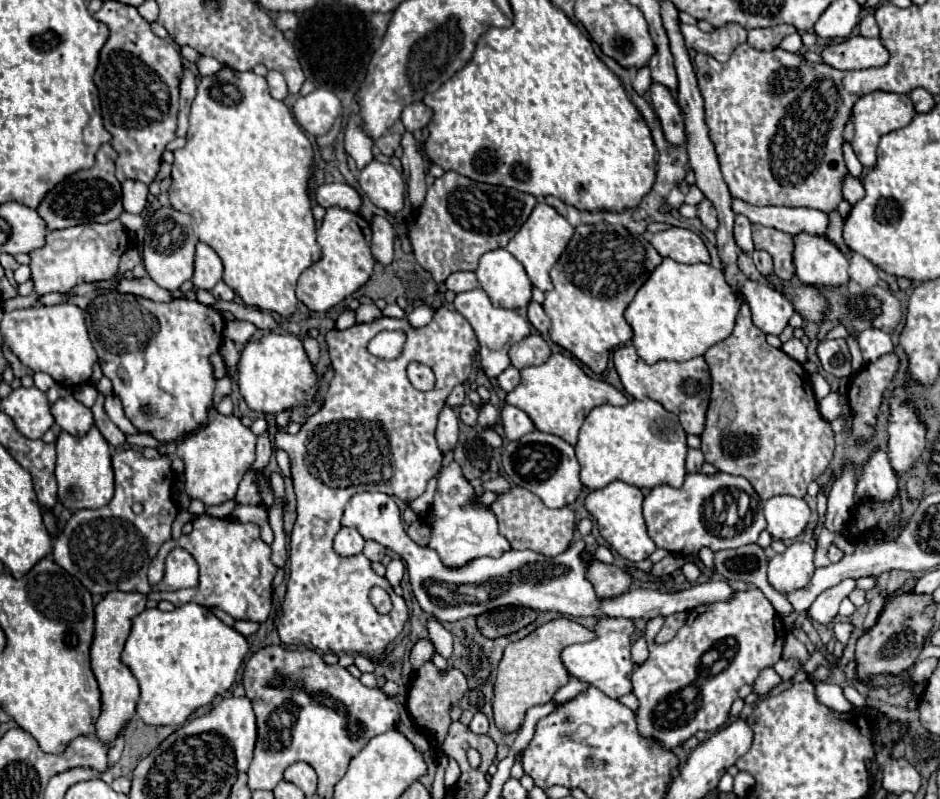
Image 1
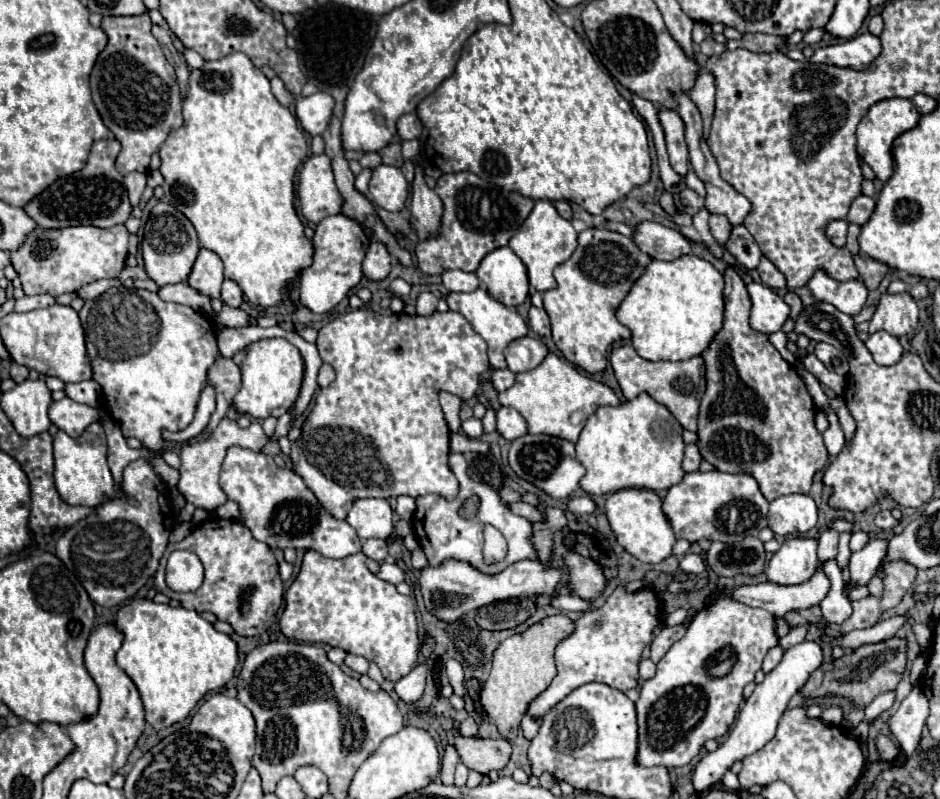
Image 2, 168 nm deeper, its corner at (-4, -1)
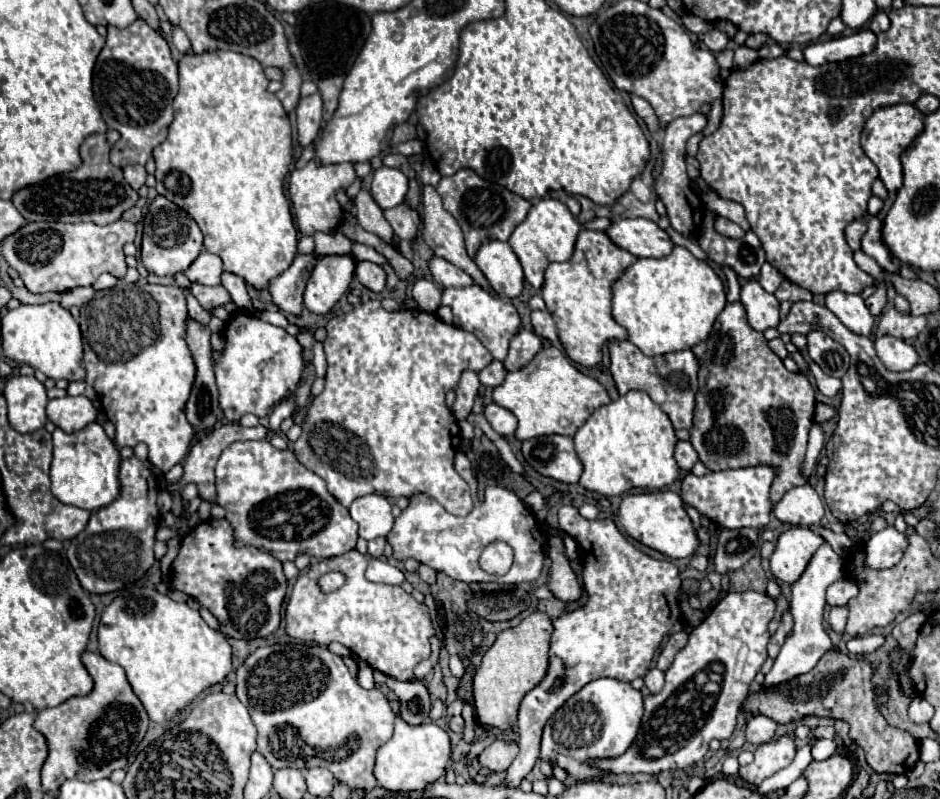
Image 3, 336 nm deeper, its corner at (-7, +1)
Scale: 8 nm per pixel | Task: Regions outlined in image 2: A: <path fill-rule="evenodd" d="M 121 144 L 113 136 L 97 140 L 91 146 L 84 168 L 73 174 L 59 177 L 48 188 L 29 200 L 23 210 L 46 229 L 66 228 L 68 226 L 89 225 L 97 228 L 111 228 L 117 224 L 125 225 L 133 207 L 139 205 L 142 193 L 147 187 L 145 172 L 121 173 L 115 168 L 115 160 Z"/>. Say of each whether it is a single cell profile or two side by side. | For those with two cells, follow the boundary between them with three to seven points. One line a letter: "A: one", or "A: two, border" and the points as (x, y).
A: two, border (124, 174), (122, 176), (124, 187), (133, 206)

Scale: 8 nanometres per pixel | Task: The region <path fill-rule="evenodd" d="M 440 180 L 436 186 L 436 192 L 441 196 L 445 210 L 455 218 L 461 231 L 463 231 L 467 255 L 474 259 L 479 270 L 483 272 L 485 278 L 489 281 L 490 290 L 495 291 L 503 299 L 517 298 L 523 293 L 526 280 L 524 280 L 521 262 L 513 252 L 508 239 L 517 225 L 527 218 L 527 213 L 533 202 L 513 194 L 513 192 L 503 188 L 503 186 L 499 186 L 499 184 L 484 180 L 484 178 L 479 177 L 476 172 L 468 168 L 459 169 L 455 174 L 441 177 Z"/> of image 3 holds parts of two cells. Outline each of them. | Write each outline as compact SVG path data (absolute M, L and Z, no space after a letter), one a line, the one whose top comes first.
M468 168L459 169L451 176L441 177L436 192L441 196L443 207L459 224L465 241L467 255L475 259L482 244L491 240L508 241L513 230L521 224L532 207L533 202L513 194L513 192L479 177Z
M491 240L491 242L482 244L474 261L489 281L490 290L495 291L499 297L510 300L523 293L524 283L526 283L523 268L508 241Z

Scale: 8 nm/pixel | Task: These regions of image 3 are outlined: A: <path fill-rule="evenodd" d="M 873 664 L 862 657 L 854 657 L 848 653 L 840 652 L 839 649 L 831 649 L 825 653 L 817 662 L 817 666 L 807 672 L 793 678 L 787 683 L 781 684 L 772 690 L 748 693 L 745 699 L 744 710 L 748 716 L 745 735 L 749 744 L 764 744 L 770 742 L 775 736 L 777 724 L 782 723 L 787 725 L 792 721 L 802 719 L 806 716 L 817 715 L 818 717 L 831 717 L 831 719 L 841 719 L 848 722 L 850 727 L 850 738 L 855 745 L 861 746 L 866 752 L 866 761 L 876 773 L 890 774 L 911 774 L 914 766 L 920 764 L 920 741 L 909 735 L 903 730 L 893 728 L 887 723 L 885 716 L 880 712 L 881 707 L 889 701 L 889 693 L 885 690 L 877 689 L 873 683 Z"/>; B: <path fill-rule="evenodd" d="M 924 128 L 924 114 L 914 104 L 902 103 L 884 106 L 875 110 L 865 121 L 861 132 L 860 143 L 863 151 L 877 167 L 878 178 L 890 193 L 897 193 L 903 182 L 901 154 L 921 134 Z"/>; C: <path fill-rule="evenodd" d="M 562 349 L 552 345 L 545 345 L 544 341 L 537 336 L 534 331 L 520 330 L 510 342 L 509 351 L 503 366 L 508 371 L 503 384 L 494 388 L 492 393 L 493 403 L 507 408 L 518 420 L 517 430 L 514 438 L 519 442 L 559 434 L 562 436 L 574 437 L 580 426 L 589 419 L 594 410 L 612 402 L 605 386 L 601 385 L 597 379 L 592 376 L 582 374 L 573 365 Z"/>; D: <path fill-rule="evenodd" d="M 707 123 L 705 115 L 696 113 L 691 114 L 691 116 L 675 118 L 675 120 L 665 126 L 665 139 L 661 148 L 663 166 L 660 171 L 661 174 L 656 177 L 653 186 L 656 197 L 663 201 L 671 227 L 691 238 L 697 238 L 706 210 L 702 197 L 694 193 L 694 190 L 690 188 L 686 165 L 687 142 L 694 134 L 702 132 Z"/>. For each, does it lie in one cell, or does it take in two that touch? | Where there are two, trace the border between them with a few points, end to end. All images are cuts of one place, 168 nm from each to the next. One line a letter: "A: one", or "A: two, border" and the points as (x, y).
A: two, border (748, 716), (752, 713), (761, 712), (777, 723)
B: one
C: two, border (545, 346), (529, 363), (519, 369), (508, 371)
D: one

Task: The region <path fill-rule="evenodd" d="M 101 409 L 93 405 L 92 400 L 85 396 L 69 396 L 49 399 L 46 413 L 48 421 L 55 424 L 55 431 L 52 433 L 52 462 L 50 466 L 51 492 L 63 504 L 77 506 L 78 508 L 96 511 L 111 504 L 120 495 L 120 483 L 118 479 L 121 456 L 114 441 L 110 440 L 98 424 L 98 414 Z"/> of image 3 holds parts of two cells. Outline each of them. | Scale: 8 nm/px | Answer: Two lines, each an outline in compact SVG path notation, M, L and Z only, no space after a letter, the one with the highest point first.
M66 395L62 398L49 399L46 407L48 421L69 434L83 430L85 426L95 422L100 412L101 409L97 409L93 401L85 396Z
M92 422L71 434L55 427L52 433L51 492L63 504L96 511L111 504L120 495L118 479L121 456L98 422Z

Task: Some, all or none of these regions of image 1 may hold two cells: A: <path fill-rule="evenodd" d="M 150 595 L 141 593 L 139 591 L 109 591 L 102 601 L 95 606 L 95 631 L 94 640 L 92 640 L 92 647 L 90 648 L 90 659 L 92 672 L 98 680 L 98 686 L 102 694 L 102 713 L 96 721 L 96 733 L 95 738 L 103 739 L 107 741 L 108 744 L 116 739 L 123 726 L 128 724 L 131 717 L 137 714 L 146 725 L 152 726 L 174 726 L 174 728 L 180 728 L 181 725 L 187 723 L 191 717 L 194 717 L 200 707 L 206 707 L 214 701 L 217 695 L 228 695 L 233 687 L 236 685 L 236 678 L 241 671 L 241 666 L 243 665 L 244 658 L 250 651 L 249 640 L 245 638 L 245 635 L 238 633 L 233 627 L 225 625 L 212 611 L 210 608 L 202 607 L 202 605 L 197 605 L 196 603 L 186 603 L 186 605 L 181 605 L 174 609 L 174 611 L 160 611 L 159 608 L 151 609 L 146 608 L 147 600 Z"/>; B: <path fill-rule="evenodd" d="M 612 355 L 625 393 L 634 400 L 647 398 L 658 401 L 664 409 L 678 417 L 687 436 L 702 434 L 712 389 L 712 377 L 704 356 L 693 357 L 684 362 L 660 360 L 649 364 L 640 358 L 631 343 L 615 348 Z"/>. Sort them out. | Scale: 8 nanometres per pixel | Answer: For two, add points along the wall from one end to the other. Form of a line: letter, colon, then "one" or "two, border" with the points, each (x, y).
A: two, border (146, 608), (131, 622), (131, 629), (120, 655), (138, 684), (135, 713)
B: one

